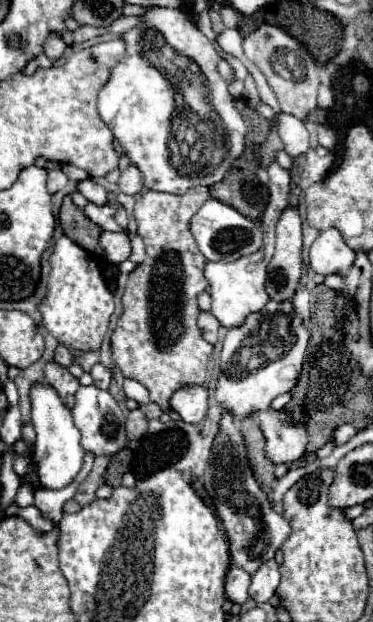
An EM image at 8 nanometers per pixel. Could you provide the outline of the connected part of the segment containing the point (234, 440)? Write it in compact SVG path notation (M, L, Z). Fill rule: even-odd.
M225 410L219 420L219 432L213 442L211 460L203 476L203 486L213 498L217 514L227 530L233 564L253 574L263 562L275 556L281 544L289 538L291 526L285 520L285 516L269 504L267 494L259 488L253 476L253 470L249 466L245 442L237 424L239 424L239 418L233 416L229 410Z

